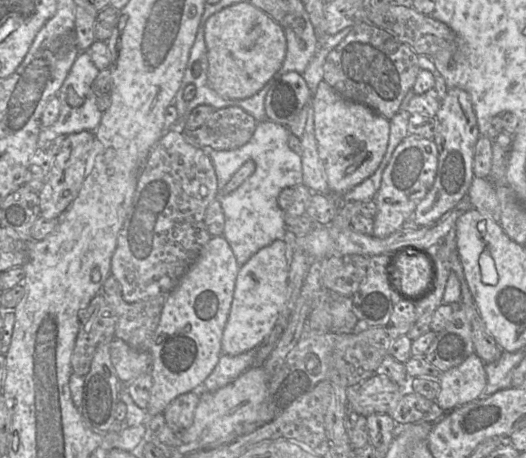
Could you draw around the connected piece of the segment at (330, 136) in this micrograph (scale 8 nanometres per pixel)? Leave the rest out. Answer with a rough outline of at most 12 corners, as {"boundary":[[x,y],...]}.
{"boundary":[[321,81],[314,132],[331,196],[373,175],[389,120]]}

